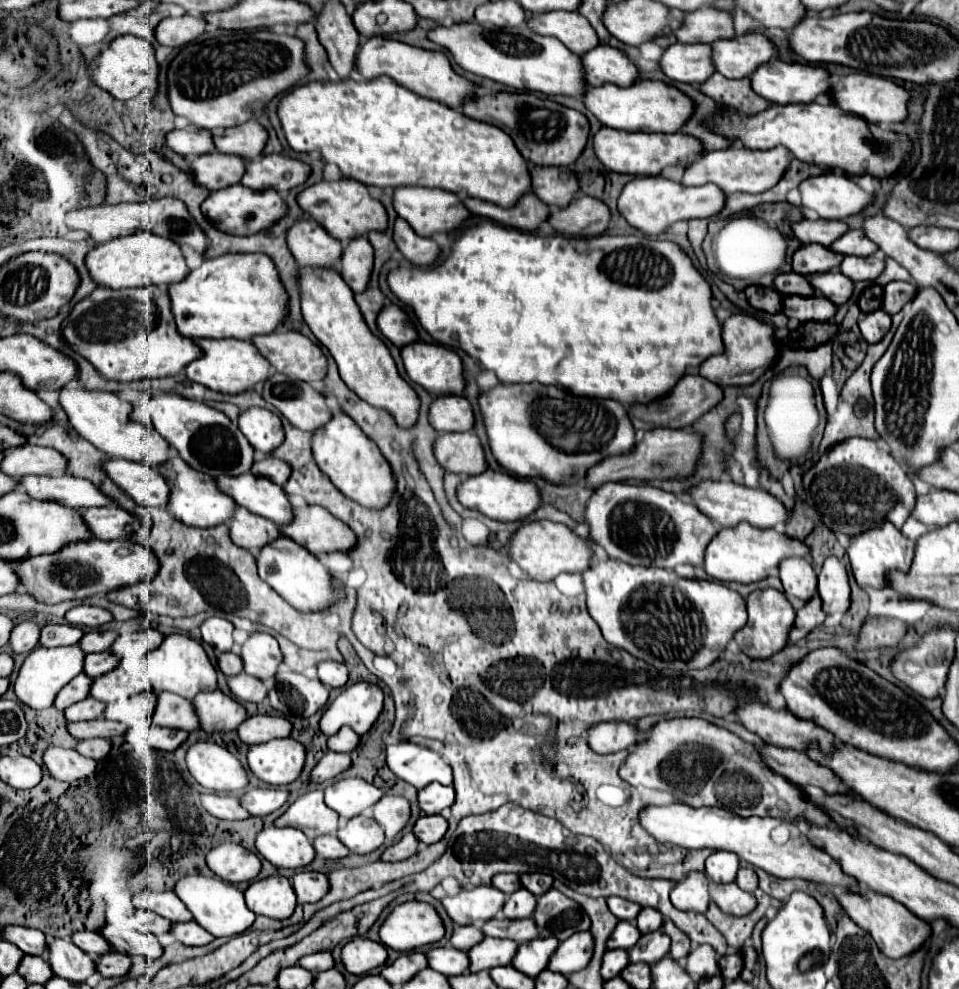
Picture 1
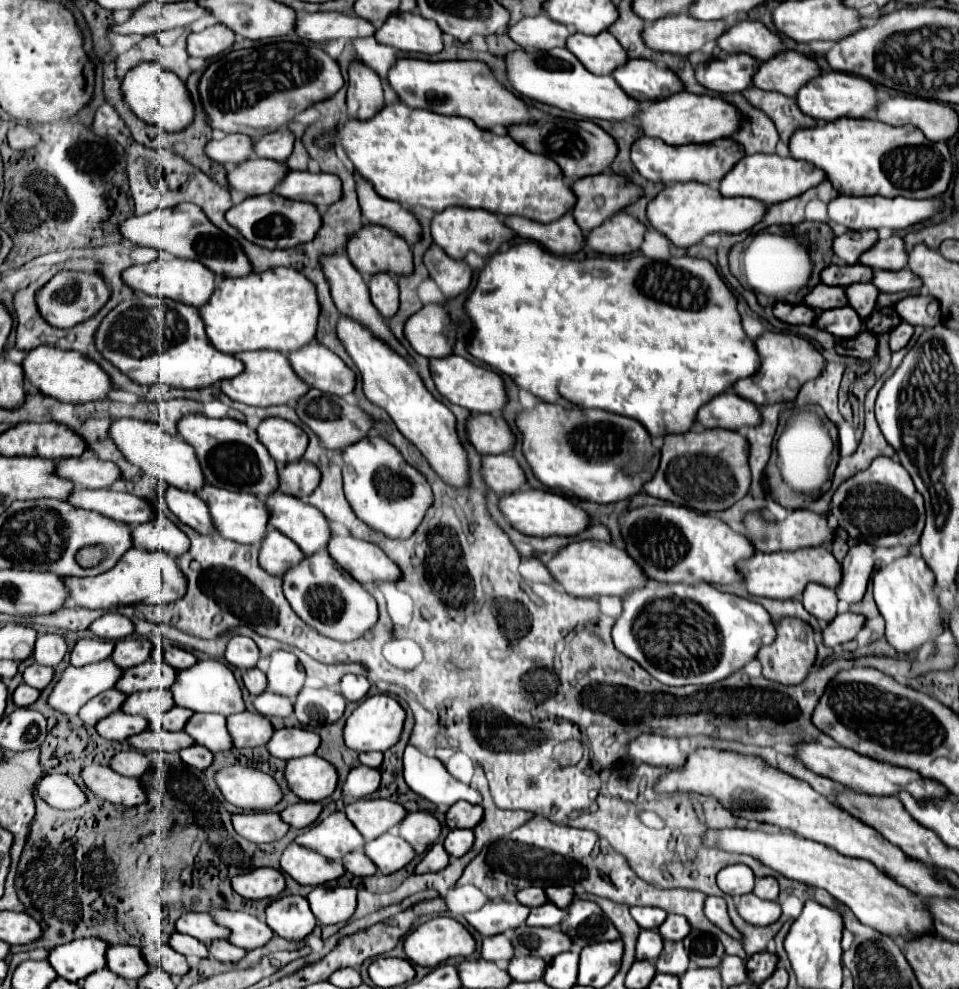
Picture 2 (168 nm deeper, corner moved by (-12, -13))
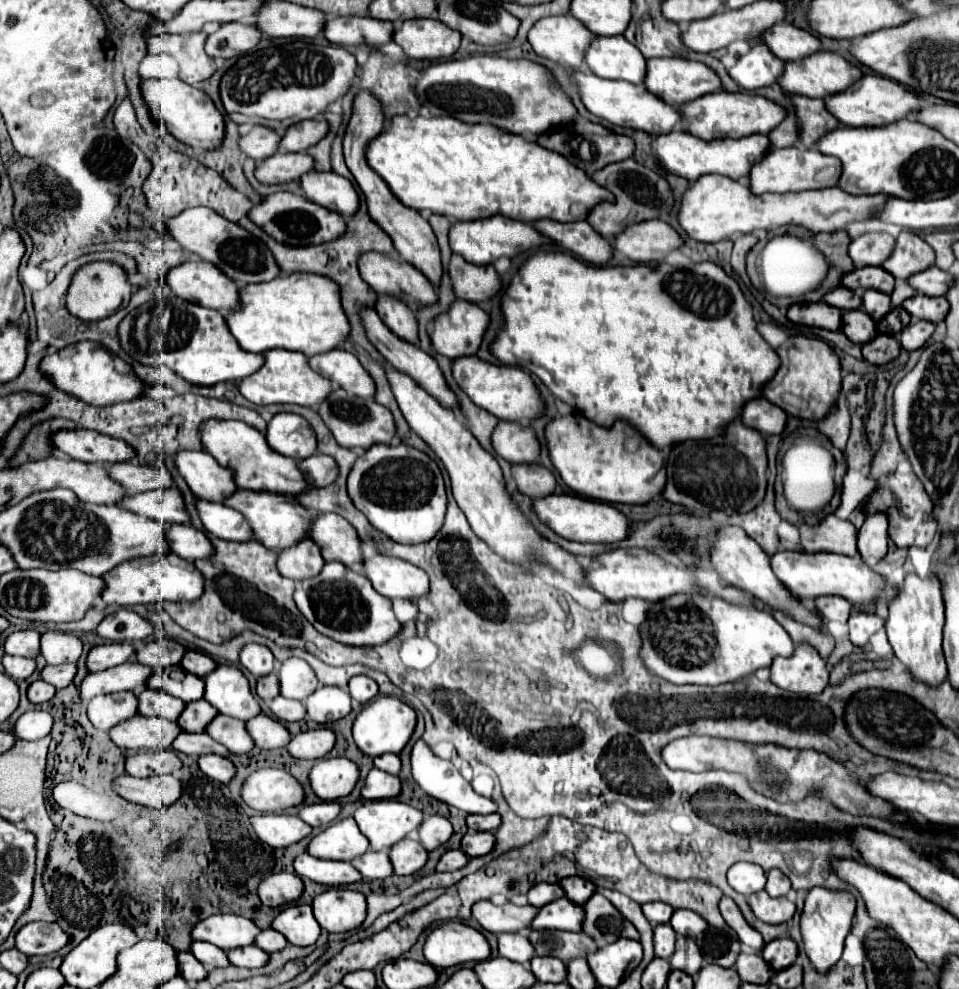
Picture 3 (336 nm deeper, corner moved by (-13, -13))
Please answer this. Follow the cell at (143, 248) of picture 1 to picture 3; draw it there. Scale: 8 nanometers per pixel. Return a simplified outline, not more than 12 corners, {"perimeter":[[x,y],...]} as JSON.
{"perimeter":[[190,259],[168,273],[174,295],[230,315],[238,285],[218,267]]}

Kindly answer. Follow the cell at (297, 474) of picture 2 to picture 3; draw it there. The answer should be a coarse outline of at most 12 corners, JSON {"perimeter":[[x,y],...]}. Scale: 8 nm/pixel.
{"perimeter":[[324,453],[298,465],[312,487],[334,483],[338,463]]}

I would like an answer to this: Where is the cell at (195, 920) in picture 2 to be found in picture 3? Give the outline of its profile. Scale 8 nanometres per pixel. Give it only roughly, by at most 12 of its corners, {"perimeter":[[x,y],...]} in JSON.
{"perimeter":[[212,915],[200,921],[194,941],[220,949],[254,945],[260,933],[240,915]]}

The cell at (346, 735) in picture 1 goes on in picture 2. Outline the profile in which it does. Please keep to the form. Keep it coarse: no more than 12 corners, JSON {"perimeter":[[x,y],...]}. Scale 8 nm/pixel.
{"perimeter":[[377,751],[359,753],[359,763],[379,767],[383,753]]}

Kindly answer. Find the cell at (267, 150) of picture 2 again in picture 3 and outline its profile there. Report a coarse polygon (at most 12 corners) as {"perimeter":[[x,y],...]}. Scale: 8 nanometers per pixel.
{"perimeter":[[324,117],[286,129],[280,151],[306,151],[330,131]]}

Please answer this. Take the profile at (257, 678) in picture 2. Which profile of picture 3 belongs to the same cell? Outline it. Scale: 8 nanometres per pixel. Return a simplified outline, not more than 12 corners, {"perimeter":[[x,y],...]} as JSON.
{"perimeter":[[276,675],[260,677],[256,691],[264,701],[280,693]]}

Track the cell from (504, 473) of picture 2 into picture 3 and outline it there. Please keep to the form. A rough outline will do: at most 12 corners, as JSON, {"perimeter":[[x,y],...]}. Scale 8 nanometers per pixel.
{"perimeter":[[514,465],[518,491],[532,499],[552,495],[556,477],[542,465]]}

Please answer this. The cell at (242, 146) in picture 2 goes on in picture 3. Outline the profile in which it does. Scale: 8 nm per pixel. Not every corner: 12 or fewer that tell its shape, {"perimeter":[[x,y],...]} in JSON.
{"perimeter":[[270,127],[242,135],[240,149],[262,161],[278,153],[282,135]]}

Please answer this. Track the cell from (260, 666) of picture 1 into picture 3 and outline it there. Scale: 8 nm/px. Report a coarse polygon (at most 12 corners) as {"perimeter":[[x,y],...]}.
{"perimeter":[[290,657],[278,671],[280,693],[302,701],[318,687],[314,669]]}

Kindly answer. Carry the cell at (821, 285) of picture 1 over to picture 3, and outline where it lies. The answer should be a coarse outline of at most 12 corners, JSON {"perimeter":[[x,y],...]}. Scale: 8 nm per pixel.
{"perimeter":[[868,289],[862,309],[882,319],[890,309],[890,295]]}

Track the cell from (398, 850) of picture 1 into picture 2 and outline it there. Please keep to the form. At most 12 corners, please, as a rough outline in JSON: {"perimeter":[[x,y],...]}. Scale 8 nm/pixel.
{"perimeter":[[437,841],[417,863],[415,873],[447,867],[449,855]]}

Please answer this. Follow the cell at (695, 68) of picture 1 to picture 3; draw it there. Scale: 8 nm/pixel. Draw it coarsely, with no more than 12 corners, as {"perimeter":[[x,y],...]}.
{"perimeter":[[758,43],[728,73],[754,91],[774,85],[784,61]]}

